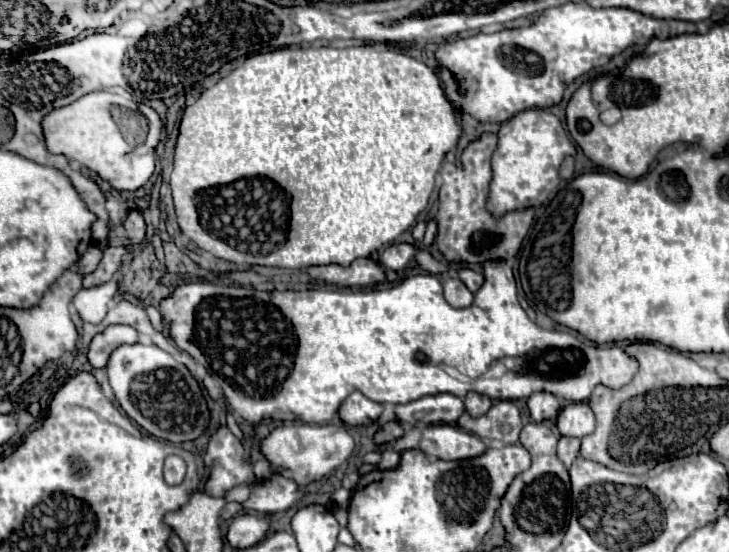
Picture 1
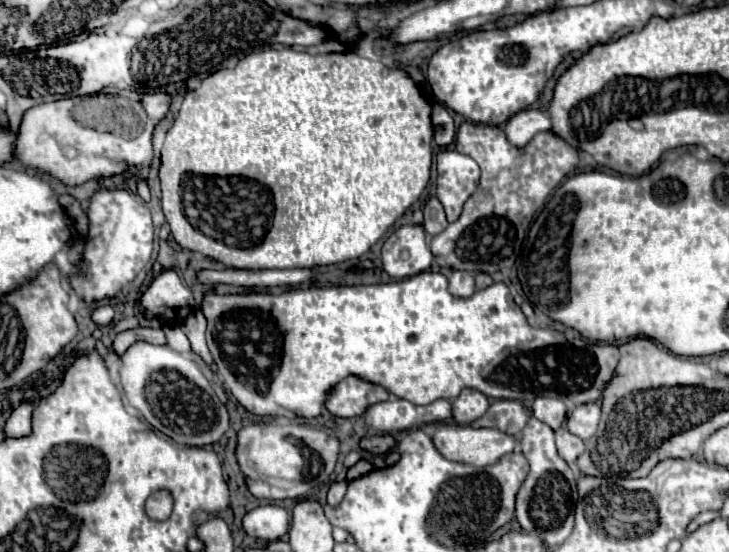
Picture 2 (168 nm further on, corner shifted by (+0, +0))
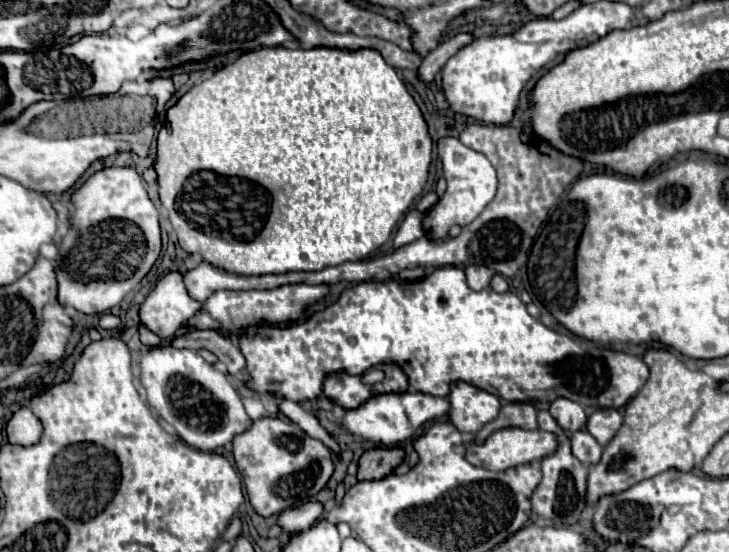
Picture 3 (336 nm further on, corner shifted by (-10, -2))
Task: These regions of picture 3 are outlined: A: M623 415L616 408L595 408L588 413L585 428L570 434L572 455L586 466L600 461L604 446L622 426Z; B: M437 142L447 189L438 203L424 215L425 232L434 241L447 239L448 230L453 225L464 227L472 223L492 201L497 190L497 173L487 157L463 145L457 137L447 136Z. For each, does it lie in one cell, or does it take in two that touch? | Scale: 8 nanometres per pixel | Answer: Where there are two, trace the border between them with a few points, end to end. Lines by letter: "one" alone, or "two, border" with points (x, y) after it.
A: two, border (585, 427), (587, 432), (603, 447)
B: one

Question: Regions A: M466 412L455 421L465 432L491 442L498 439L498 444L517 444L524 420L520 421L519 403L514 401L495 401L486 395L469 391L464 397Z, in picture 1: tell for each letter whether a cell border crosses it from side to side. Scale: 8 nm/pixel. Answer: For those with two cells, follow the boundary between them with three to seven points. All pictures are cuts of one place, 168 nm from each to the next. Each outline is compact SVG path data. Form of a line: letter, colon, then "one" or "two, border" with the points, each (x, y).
A: two, border (493, 403), (486, 412), (479, 416), (471, 416), (466, 412)

